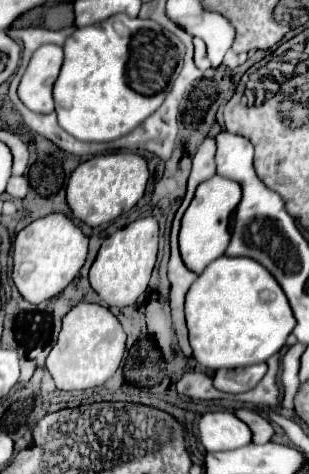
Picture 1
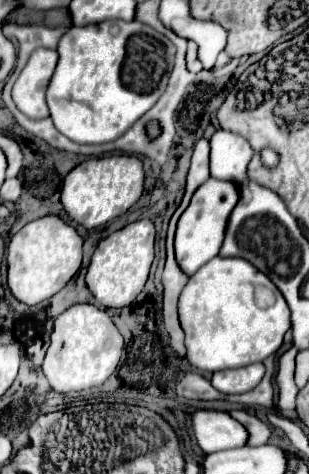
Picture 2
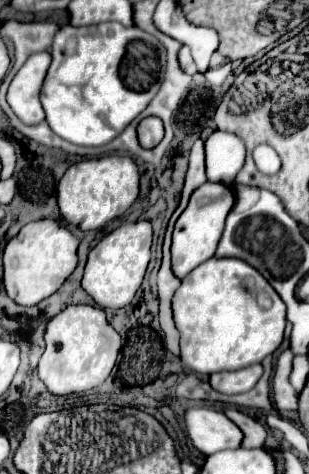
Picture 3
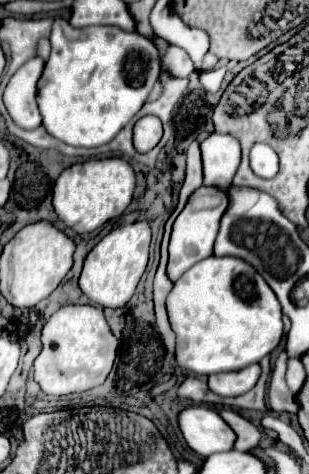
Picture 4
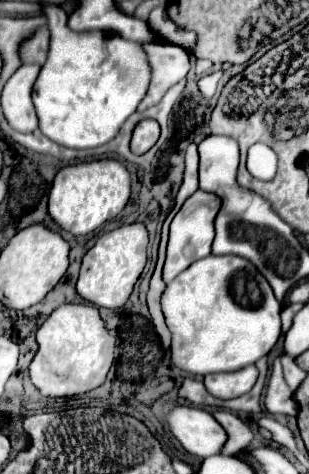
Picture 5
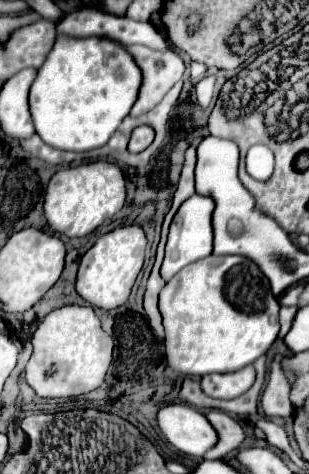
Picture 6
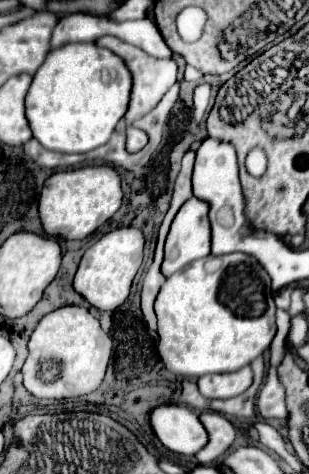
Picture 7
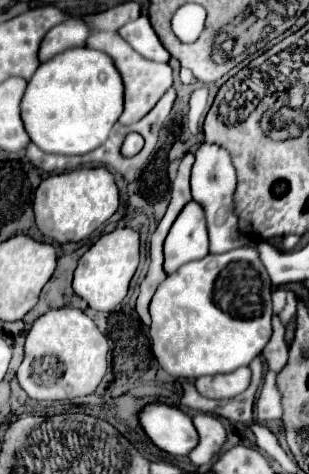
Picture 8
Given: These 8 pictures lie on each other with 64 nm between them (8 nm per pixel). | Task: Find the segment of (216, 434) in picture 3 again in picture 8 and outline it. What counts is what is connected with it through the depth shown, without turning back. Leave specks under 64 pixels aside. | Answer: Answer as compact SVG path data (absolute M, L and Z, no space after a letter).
M148 404L140 410L138 424L156 448L172 456L186 456L198 444L192 416L184 414L180 408Z

